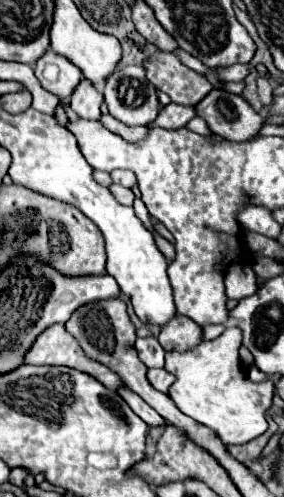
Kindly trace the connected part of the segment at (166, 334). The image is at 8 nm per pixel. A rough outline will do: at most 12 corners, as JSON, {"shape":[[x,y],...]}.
{"shape":[[186,316],[168,322],[160,346],[186,352],[202,344],[204,328]]}

